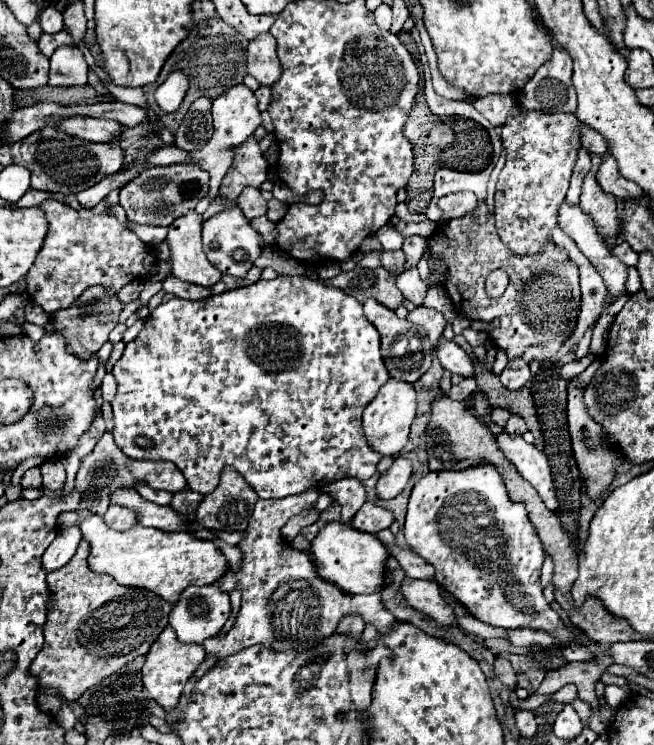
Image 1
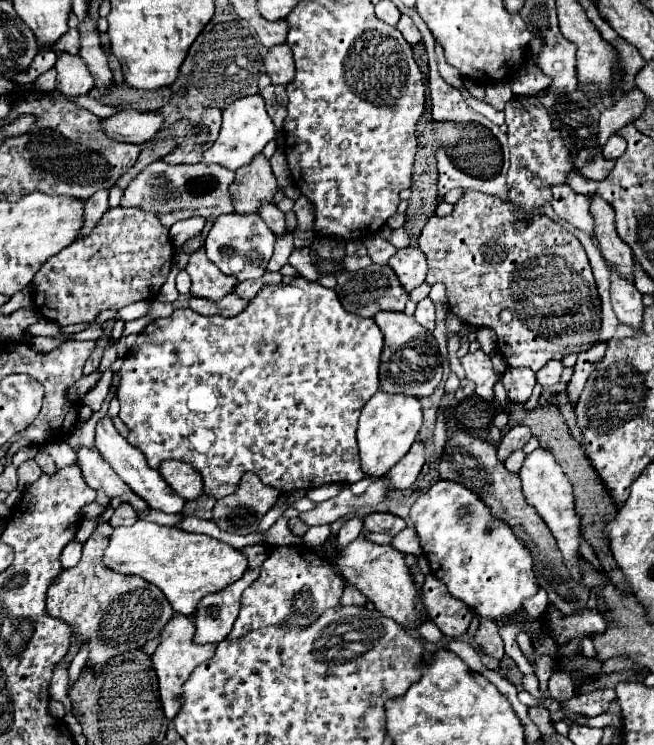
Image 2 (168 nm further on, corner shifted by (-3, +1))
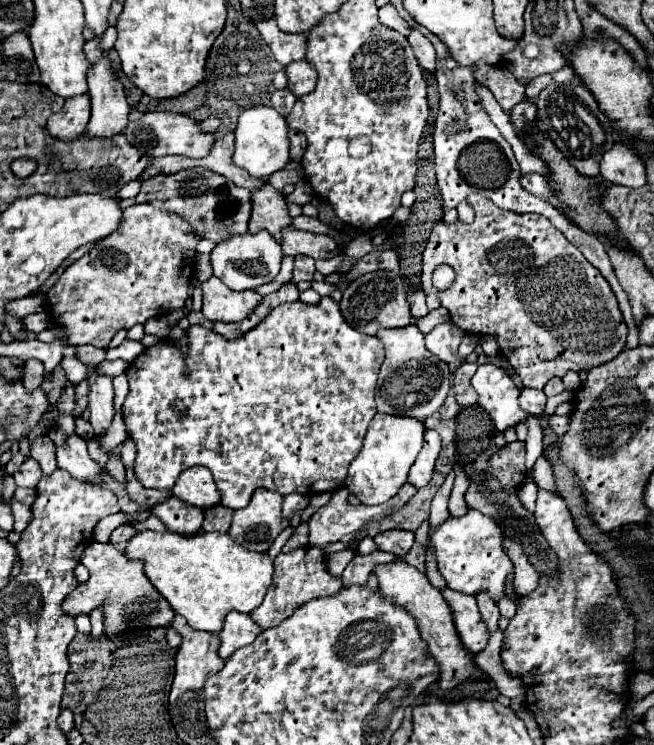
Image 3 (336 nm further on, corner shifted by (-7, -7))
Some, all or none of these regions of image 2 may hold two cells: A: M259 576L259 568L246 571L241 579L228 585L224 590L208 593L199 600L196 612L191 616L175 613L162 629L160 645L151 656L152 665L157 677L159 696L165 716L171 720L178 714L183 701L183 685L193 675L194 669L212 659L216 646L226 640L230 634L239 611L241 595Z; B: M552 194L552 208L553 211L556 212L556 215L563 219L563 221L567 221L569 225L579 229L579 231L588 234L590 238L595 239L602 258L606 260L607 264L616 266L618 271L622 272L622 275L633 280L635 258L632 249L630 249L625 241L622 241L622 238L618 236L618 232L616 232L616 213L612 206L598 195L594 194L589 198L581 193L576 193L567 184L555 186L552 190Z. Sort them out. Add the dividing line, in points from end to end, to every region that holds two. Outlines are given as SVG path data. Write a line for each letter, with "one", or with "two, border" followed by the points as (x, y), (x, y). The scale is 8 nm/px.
A: two, border (191, 616), (190, 621), (194, 627), (192, 639), (196, 643), (216, 644)
B: two, border (590, 198), (589, 210), (594, 219), (594, 238)

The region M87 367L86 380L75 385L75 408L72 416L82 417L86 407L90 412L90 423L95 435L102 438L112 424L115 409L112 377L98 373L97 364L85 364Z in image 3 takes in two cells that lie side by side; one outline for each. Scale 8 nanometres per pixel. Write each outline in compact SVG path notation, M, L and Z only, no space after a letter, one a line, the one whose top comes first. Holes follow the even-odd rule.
M85 364L87 367L86 380L89 384L88 409L90 423L94 428L95 435L102 438L112 424L115 409L112 401L114 397L112 377L98 373L97 364Z
M85 380L75 385L75 408L71 413L75 418L82 417L86 407L88 407L89 389L89 384Z

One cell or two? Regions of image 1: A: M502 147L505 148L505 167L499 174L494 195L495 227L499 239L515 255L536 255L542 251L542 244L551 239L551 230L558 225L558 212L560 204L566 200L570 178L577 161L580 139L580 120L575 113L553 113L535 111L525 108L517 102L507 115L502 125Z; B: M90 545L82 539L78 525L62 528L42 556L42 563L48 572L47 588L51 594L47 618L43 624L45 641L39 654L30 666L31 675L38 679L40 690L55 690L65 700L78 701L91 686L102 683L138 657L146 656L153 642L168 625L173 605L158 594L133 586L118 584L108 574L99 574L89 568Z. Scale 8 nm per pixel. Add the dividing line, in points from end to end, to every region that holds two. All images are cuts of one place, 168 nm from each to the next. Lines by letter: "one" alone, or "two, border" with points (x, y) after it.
A: one
B: two, border (81, 538), (72, 557), (66, 563), (56, 569), (52, 569), (48, 573)

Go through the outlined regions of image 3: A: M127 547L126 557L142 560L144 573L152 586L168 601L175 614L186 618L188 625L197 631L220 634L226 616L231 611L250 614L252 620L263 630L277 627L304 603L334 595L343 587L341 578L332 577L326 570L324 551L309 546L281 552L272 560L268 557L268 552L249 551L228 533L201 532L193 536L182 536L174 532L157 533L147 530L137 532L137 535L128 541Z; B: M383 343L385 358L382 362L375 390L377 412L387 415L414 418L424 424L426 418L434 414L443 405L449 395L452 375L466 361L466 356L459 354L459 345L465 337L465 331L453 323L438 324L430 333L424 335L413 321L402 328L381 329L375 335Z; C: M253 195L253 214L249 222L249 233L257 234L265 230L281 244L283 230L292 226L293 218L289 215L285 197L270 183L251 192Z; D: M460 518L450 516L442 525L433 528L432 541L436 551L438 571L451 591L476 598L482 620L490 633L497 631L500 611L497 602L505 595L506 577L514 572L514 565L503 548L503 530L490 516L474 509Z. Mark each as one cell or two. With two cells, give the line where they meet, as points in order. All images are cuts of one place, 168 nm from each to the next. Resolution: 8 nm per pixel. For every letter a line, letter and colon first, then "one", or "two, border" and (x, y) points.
A: two, border (273, 560), (274, 569), (270, 583), (260, 604), (249, 613)
B: two, border (425, 335), (425, 348), (442, 361), (452, 374)
C: one
D: two, border (474, 595), (480, 590), (485, 590), (496, 602)

